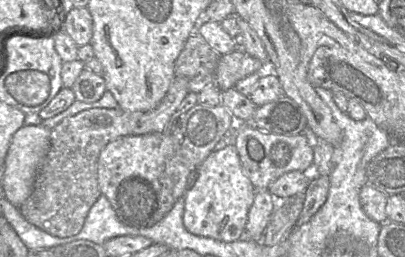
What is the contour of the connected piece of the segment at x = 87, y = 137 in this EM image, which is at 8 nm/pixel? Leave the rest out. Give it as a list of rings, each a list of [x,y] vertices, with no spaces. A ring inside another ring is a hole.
[[[175,76],[167,93],[160,103],[148,111],[128,111],[121,108],[93,108],[81,111],[63,119],[51,129],[50,144],[42,160],[33,183],[30,196],[19,207],[22,216],[34,226],[57,237],[69,237],[77,234],[83,226],[85,218],[101,195],[97,182],[97,161],[102,149],[111,141],[133,135],[145,135],[164,132],[172,114],[178,109],[188,94],[189,78]]]

